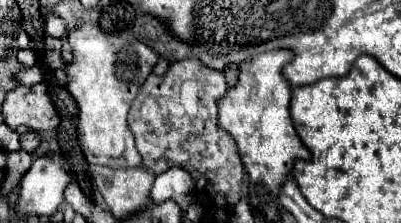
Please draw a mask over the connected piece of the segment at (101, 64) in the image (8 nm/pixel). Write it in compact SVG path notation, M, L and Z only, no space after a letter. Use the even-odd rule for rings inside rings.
M93 23L69 31L67 39L75 55L75 61L65 67L69 77L67 89L79 107L77 137L87 163L105 167L139 167L141 155L135 147L127 113L139 87L157 63L155 51L139 43L129 31L107 35Z

